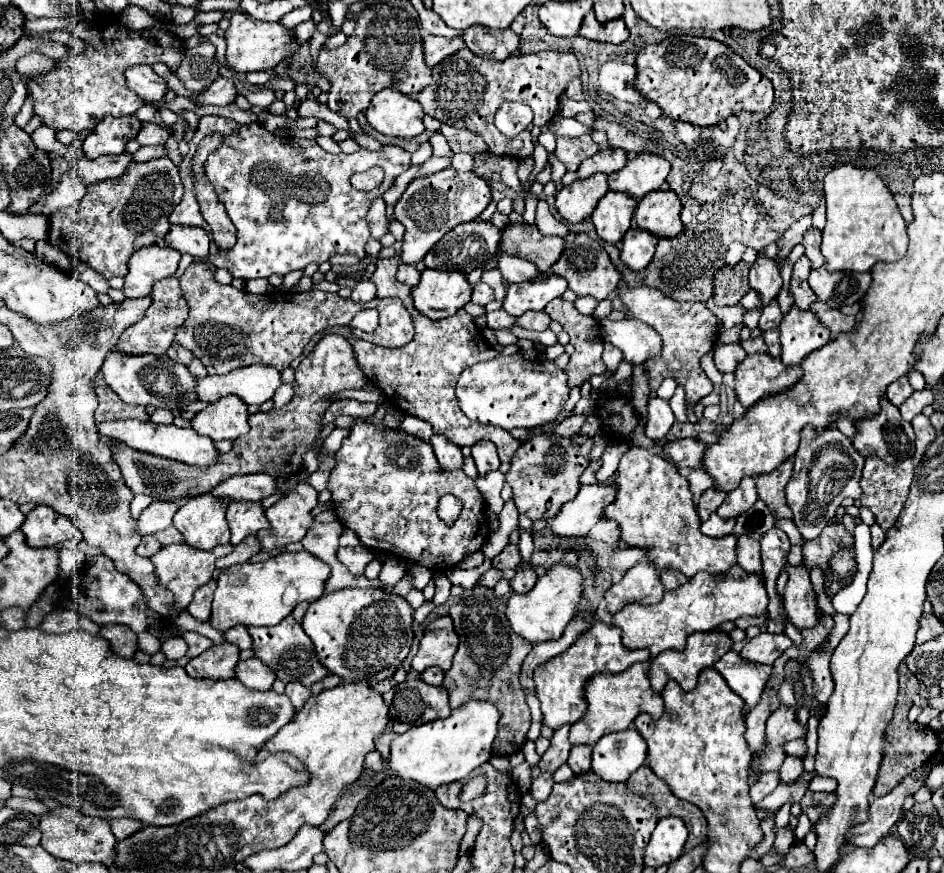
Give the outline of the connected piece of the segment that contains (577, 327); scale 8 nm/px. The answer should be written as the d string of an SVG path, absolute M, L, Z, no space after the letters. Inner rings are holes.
M562 298L552 300L552 304L548 304L548 308L544 310L552 320L560 322L562 328L570 334L570 344L574 346L574 354L570 356L570 362L566 366L566 374L568 374L568 386L570 388L580 388L586 380L590 380L594 375L602 375L606 372L606 366L602 360L604 349L604 341L600 334L600 324L594 316L584 316L580 314L572 302L566 302Z

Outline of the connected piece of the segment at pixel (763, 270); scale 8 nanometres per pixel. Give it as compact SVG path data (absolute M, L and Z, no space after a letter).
M764 256L756 258L754 266L750 268L748 280L750 280L750 288L758 292L762 306L770 304L782 288L782 276L778 272L778 264Z

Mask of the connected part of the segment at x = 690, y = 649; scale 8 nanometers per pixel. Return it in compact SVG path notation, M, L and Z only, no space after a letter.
M712 630L712 632L694 632L692 636L688 636L688 644L686 644L686 650L684 652L674 652L674 650L668 650L664 652L662 656L656 656L652 658L652 664L650 664L650 682L652 682L652 688L656 692L662 692L666 682L668 680L674 680L680 684L680 688L684 692L690 692L692 688L696 688L696 680L698 680L698 674L704 670L704 668L710 668L716 664L716 660L720 660L730 648L732 648L732 640L728 636L728 632L720 632L720 630Z

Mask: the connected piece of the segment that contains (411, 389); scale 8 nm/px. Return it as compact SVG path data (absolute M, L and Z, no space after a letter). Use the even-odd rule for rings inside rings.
M398 256L388 258L388 260L378 260L376 272L372 274L372 282L378 286L378 296L398 296L400 300L404 300L408 312L414 318L414 326L416 326L416 336L410 344L406 344L402 348L360 346L360 338L354 338L350 334L350 327L336 326L326 332L340 334L352 344L356 362L360 364L366 378L374 386L378 386L382 390L384 398L390 400L396 408L400 408L404 414L418 416L418 418L430 422L434 426L436 434L446 436L456 446L474 446L478 440L484 440L484 438L492 440L498 448L500 460L510 462L510 458L516 452L516 448L520 446L520 442L502 428L492 428L492 426L484 426L484 424L476 424L476 422L468 420L458 406L454 388L456 388L456 380L464 368L468 368L476 362L482 362L482 360L492 360L502 354L512 354L518 350L518 346L510 344L502 352L496 352L490 344L484 342L480 330L476 328L472 316L466 314L466 310L460 310L454 316L444 318L444 320L430 320L424 314L416 312L416 308L412 304L410 288L396 280L398 262L400 262Z

